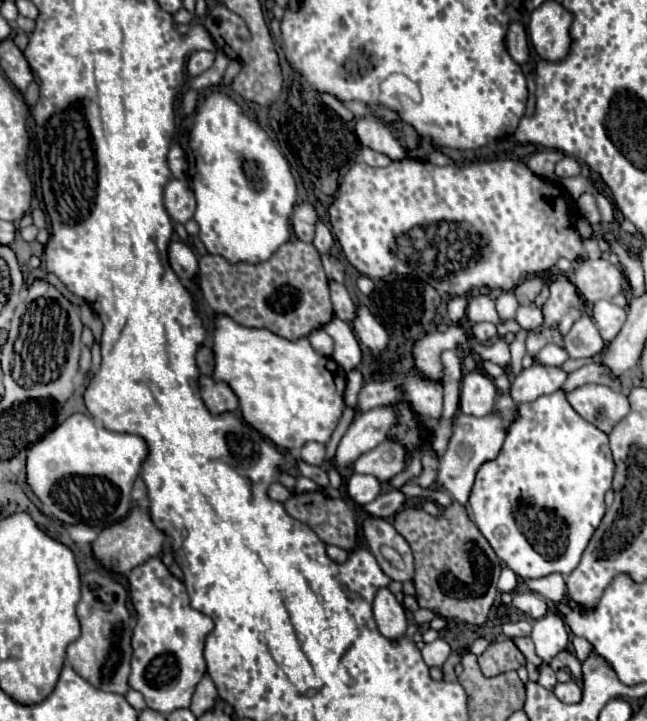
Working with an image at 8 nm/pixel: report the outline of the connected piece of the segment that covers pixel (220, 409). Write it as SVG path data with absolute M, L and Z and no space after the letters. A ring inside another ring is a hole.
M200 376L200 396L212 416L238 410L238 398L224 382L214 382L210 376Z

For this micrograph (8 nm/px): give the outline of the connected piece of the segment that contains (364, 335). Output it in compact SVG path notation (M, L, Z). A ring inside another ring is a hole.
M364 304L356 306L356 322L352 322L352 328L356 338L370 350L374 350L376 356L380 354L380 350L388 346L386 330L380 326L380 322L370 314L370 310Z

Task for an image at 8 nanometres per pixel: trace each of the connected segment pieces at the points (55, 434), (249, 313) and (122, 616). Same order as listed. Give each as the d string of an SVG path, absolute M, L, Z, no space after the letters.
M72 414L28 448L26 482L40 500L42 514L64 524L82 522L102 530L130 512L130 490L146 454L148 448L140 436L110 432L94 426L86 414Z
M296 238L288 240L268 262L230 264L226 258L206 254L200 258L200 288L208 306L226 314L242 326L268 328L274 334L298 340L308 336L312 330L322 328L332 320L332 302L328 296L328 278L324 274L318 250L312 244Z
M86 572L82 576L82 600L76 608L82 634L76 642L68 646L66 660L86 682L98 690L108 690L114 694L128 692L128 674L132 658L132 628L136 620L128 610L128 592L112 580L108 574Z

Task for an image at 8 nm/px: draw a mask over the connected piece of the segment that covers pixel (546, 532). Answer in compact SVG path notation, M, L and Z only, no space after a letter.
M564 390L538 398L534 402L516 404L516 422L508 428L500 454L492 462L484 462L476 472L476 482L468 504L472 518L486 536L500 560L522 580L542 578L552 572L568 576L580 562L590 536L598 528L606 506L604 494L612 486L614 460L608 436L594 424L586 422L566 400Z

